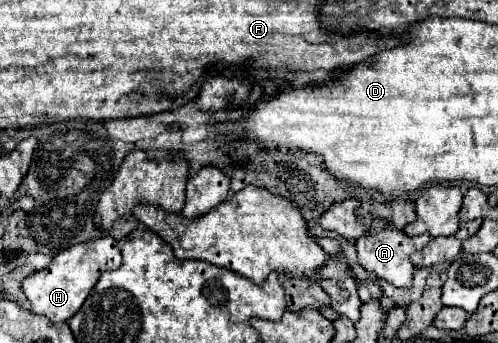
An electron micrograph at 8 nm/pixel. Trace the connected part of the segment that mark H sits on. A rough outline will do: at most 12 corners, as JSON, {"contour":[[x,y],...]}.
{"contour":[[112,237],[60,251],[24,279],[36,315],[68,321],[122,255]]}

